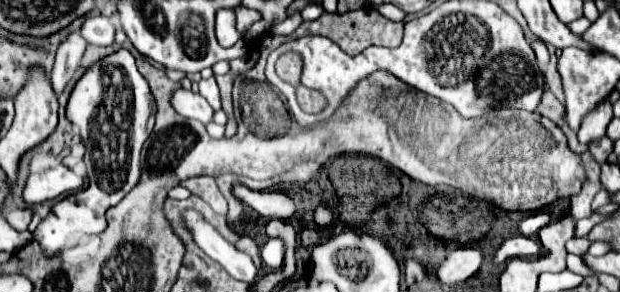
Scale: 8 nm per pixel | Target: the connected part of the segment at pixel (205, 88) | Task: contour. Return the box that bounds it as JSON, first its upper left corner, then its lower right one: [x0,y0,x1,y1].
[199,76,222,111]

